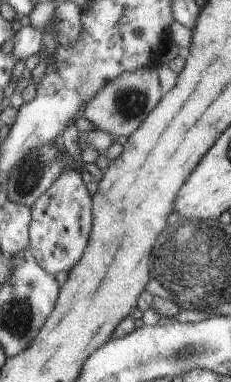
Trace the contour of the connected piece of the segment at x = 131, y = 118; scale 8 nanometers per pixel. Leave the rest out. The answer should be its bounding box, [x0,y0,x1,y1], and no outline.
[80,65,163,139]

